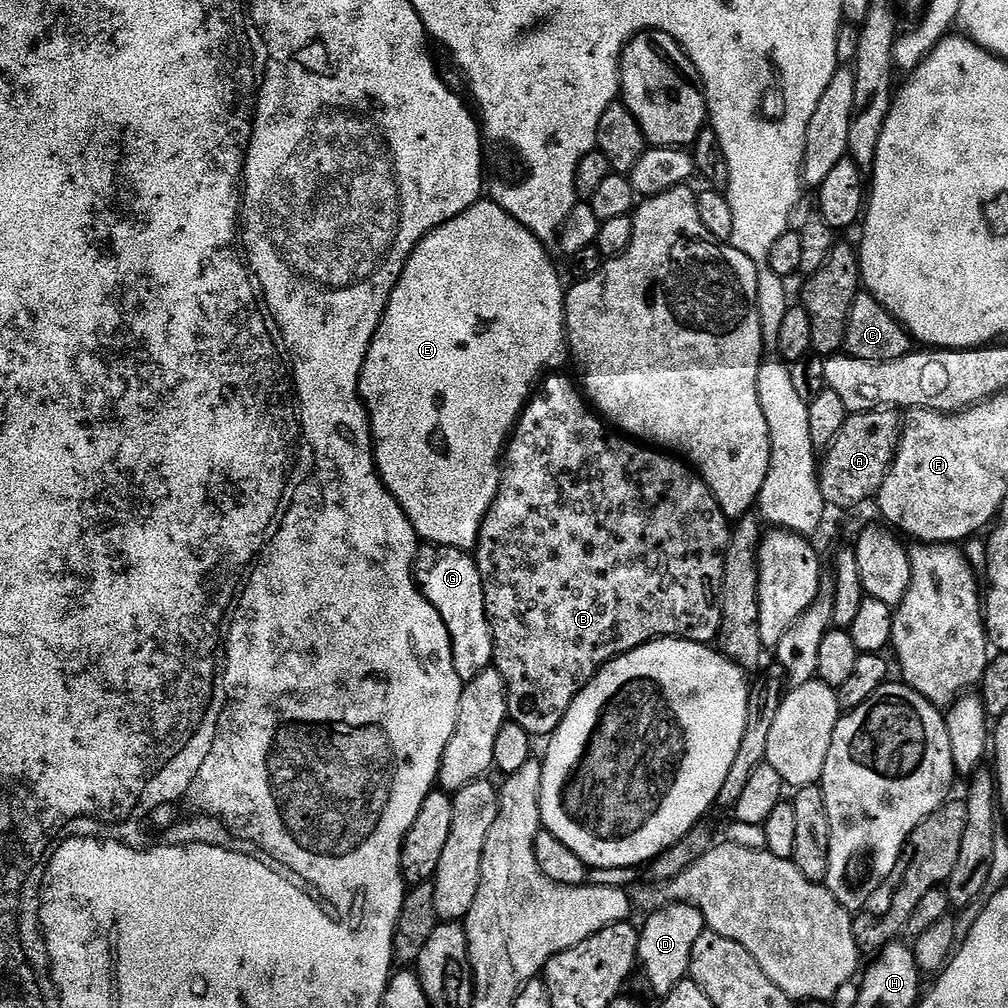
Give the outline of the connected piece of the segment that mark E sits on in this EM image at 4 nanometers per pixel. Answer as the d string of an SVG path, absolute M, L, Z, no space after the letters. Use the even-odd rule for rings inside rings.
M481 198L477 200L474 206L470 206L465 212L458 214L450 222L438 226L430 235L423 236L420 239L419 246L410 254L410 258L406 262L406 266L402 270L402 274L390 294L390 302L386 306L382 322L370 342L370 350L366 354L366 362L360 371L360 399L364 401L364 407L368 410L368 422L372 425L372 447L376 458L376 470L380 473L381 482L386 485L389 494L402 506L406 518L410 518L410 522L414 526L417 537L419 537L425 545L435 546L437 548L458 548L461 550L475 549L476 540L480 536L480 527L486 518L486 514L490 510L490 506L494 502L496 491L500 485L502 453L507 445L509 436L512 434L512 429L515 428L517 420L520 419L520 413L523 412L524 405L528 403L530 397L533 395L538 381L545 375L546 370L548 370L544 368L550 367L551 364L559 358L560 351L565 351L566 325L564 322L564 297L566 295L566 284L560 281L560 276L556 273L556 268L552 265L552 260L548 257L548 252L544 248L547 248L545 241L539 240L534 234L530 234L530 230L526 230L526 226L522 226L513 216L506 214L506 210L502 210L502 206L498 206L495 200L491 198Z

